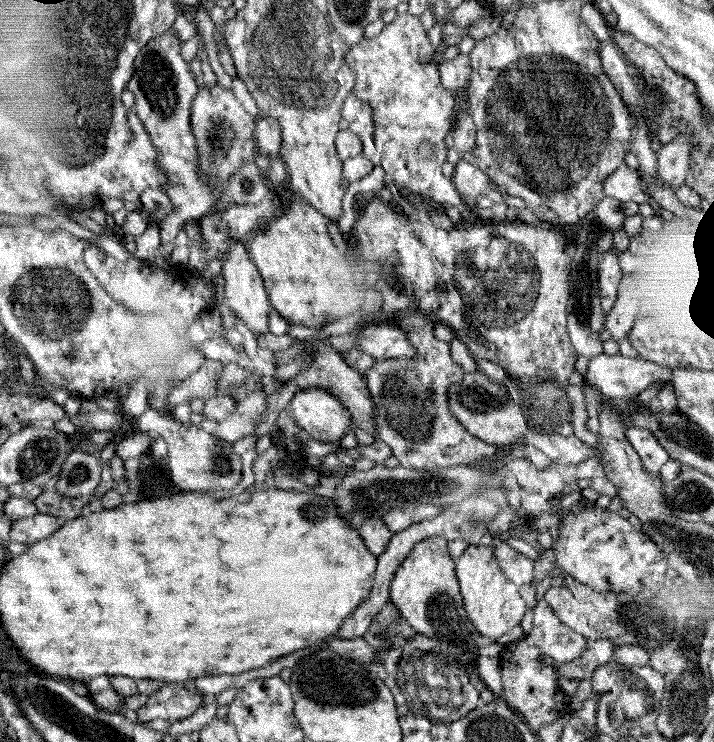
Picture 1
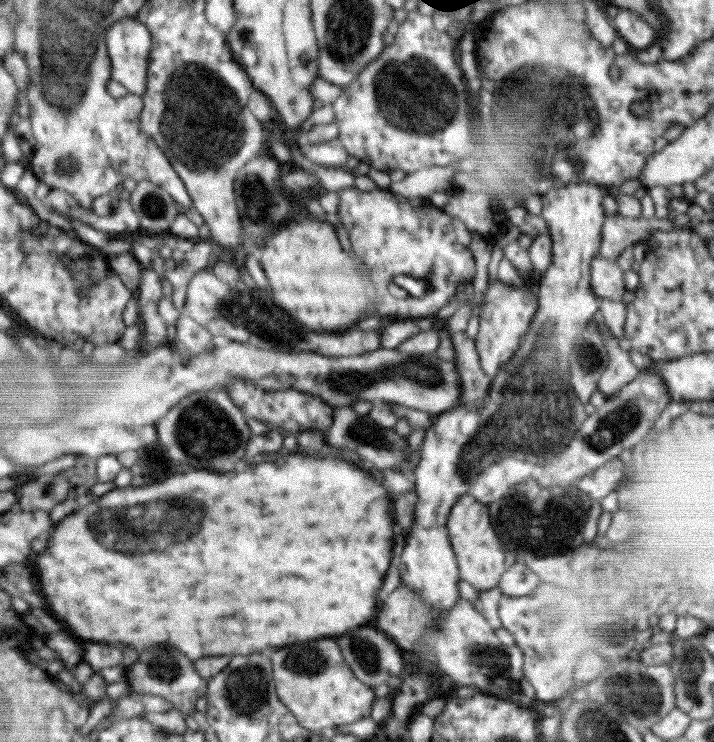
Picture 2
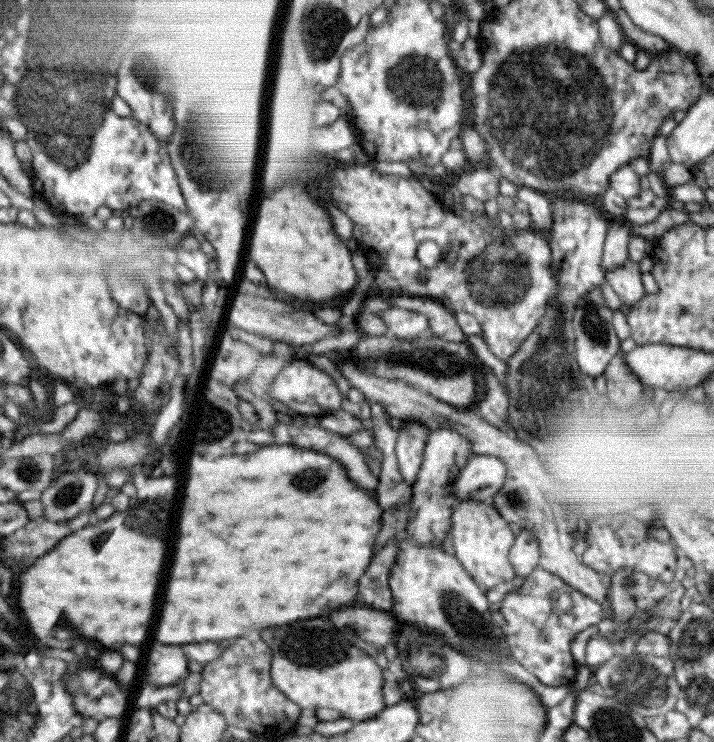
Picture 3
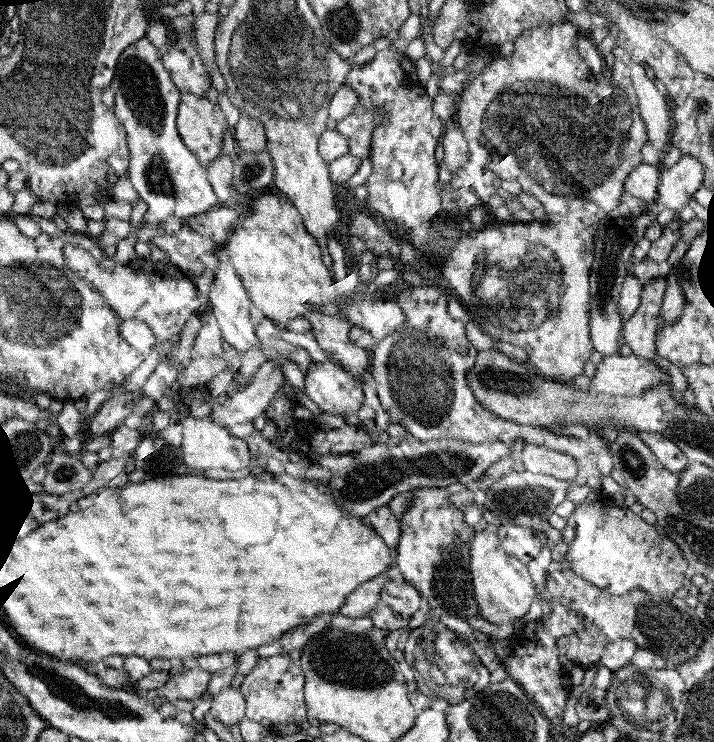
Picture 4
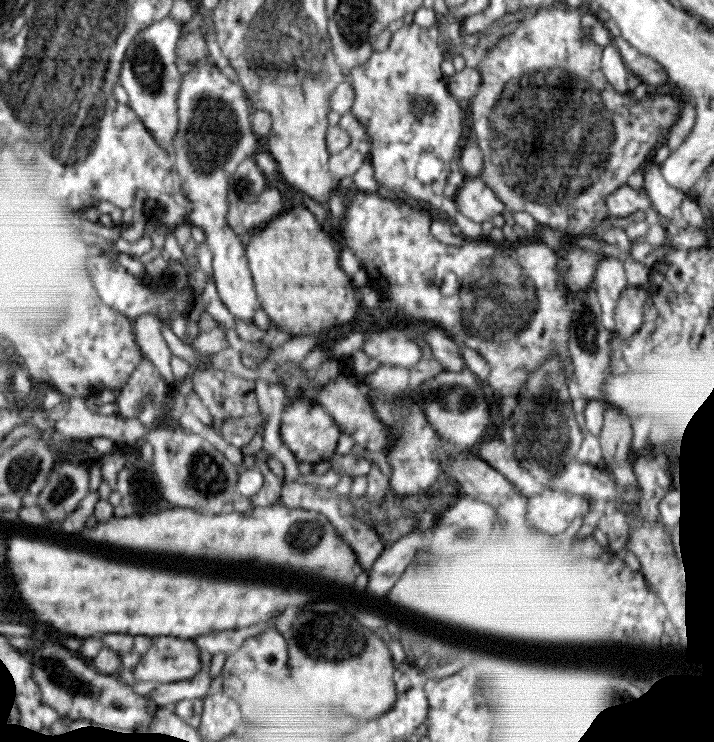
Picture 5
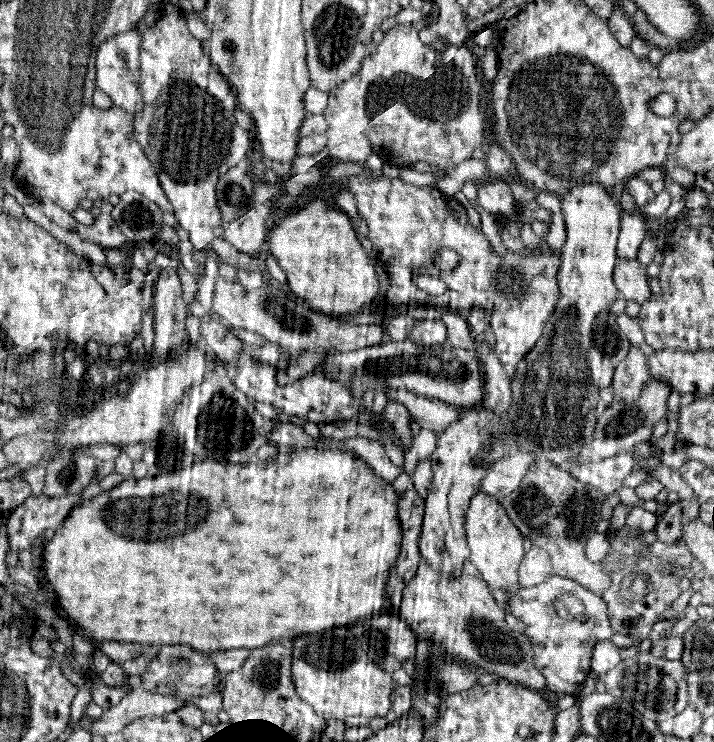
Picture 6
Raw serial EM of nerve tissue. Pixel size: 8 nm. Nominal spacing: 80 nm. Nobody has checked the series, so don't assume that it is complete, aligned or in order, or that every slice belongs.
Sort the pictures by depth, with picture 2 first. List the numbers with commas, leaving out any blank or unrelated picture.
2, 6, 3, 5, 1, 4

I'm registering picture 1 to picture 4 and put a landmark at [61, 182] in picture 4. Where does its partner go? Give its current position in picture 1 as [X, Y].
[80, 183]

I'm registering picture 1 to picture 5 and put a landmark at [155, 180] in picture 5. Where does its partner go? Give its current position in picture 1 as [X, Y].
[162, 183]

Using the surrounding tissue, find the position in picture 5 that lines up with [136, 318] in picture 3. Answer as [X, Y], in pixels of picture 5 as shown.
[126, 316]

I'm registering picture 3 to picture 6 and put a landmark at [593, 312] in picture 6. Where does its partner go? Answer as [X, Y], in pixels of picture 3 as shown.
[580, 305]

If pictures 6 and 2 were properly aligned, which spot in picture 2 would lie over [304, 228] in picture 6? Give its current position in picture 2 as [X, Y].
[288, 238]

